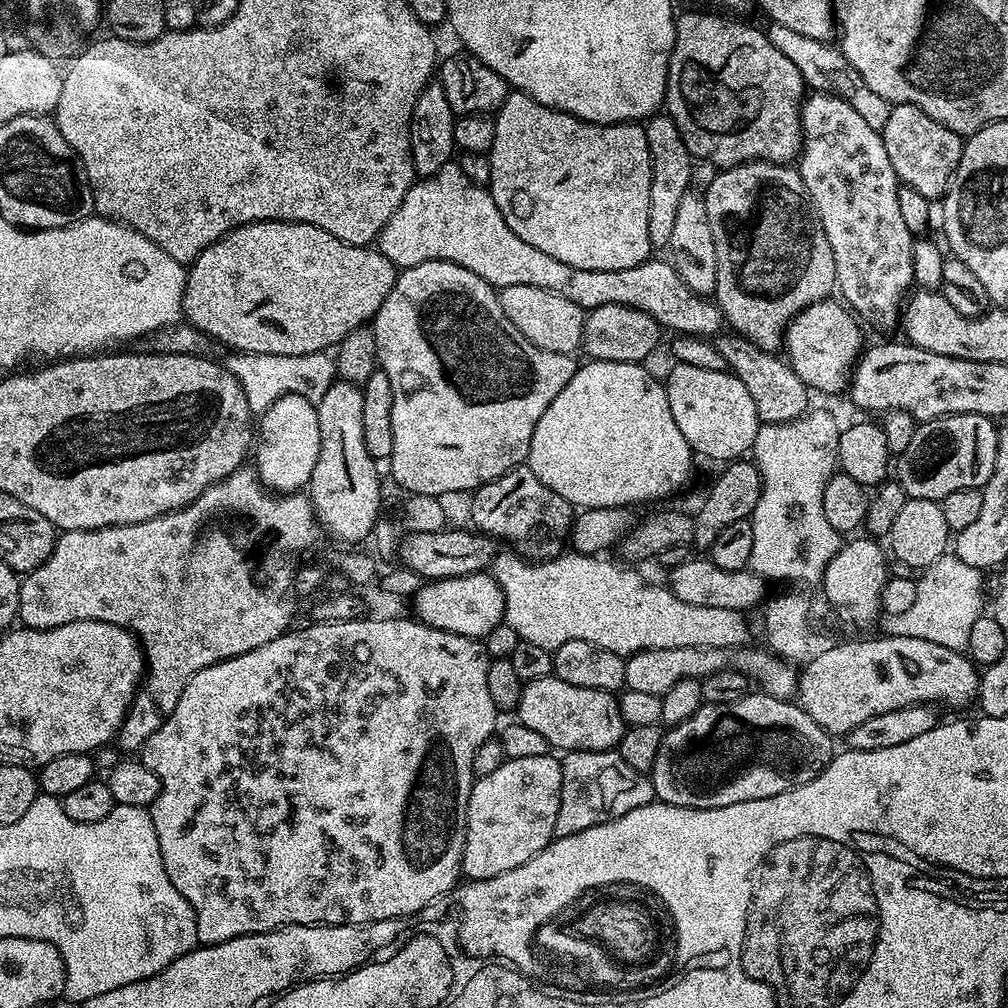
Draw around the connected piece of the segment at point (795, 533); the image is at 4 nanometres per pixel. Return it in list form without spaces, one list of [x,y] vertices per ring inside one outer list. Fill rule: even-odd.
[[[809,411],[807,414],[799,416],[796,420],[790,422],[782,422],[781,424],[765,424],[761,423],[758,434],[754,438],[750,449],[751,459],[756,465],[756,469],[760,471],[760,497],[756,503],[756,508],[752,511],[751,522],[754,530],[754,550],[750,550],[750,568],[751,571],[756,572],[757,575],[764,577],[765,581],[772,582],[772,580],[816,580],[819,581],[824,575],[824,570],[830,558],[834,556],[836,551],[840,549],[842,543],[842,533],[834,530],[834,526],[830,526],[830,522],[826,522],[826,514],[822,506],[822,498],[824,497],[824,487],[828,481],[829,476],[837,471],[838,461],[836,455],[838,454],[838,442],[840,441],[841,425],[836,425],[836,420],[828,412]]]

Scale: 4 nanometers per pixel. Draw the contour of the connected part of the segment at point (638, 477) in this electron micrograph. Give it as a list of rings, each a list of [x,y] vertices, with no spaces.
[[[605,360],[581,363],[532,431],[527,467],[554,494],[566,498],[577,509],[623,508],[637,506],[643,500],[660,500],[678,491],[692,472],[694,453],[670,414],[665,385],[661,381],[659,384],[644,367],[643,363]]]

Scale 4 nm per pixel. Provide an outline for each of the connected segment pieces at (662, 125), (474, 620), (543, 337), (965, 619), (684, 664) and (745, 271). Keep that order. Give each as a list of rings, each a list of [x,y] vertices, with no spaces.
[[[657,114],[648,117],[644,124],[646,146],[650,146],[650,162],[652,163],[652,181],[650,182],[650,224],[649,236],[653,249],[667,249],[670,233],[674,227],[678,205],[690,190],[691,168],[694,157],[686,150],[686,142],[682,142],[682,134],[678,134],[678,126],[674,126],[671,116]]]
[[[482,571],[425,583],[413,596],[412,608],[421,623],[447,632],[458,630],[461,636],[484,638],[489,632],[501,627],[504,595],[496,579],[487,571]]]
[[[506,286],[499,289],[500,305],[510,322],[534,346],[542,350],[550,350],[554,354],[573,353],[584,343],[585,309],[566,298],[558,298],[558,294],[550,294],[550,290],[542,290],[538,286]]]
[[[945,554],[929,568],[923,569],[916,580],[914,606],[897,616],[885,619],[883,631],[889,636],[922,638],[938,642],[938,646],[961,651],[969,642],[970,628],[982,614],[980,608],[981,571],[966,565],[954,554]]]
[[[741,646],[735,651],[731,648],[651,648],[641,652],[633,652],[624,661],[624,683],[627,690],[638,690],[638,694],[654,694],[662,697],[666,694],[666,690],[670,690],[670,686],[674,686],[680,680],[700,680],[723,668],[733,667],[736,671],[743,672],[749,681],[756,683],[757,680],[760,683],[757,684],[759,691],[765,692],[768,696],[773,696],[779,700],[795,697],[798,679],[797,669],[789,661],[765,650],[763,647],[761,647],[762,649],[752,647]]]
[[[752,160],[749,164],[739,164],[734,168],[717,171],[716,177],[703,189],[706,202],[706,215],[710,217],[710,230],[714,234],[714,254],[718,254],[718,270],[716,271],[716,291],[714,302],[724,315],[724,323],[735,335],[741,336],[751,344],[756,344],[763,352],[775,353],[784,343],[784,330],[794,317],[806,306],[819,300],[829,299],[836,288],[834,274],[834,254],[830,250],[830,242],[826,242],[826,234],[820,225],[820,219],[812,208],[810,198],[806,194],[806,186],[802,182],[799,171],[788,164],[771,164],[769,160]]]

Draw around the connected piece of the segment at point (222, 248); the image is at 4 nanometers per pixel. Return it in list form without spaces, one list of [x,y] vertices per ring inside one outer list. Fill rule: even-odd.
[[[263,220],[247,224],[241,228],[235,228],[234,231],[226,233],[222,239],[216,240],[198,258],[192,261],[187,269],[188,281],[184,291],[184,314],[183,319],[198,331],[204,333],[209,341],[225,344],[228,348],[233,348],[236,352],[253,352],[256,356],[272,356],[279,358],[281,356],[301,356],[302,354],[314,354],[315,352],[328,352],[335,349],[355,328],[363,328],[369,322],[376,319],[378,310],[382,302],[386,302],[386,294],[394,286],[398,275],[396,265],[391,264],[380,251],[372,246],[354,246],[334,238],[326,230],[318,230],[318,226],[309,224],[291,224],[285,220]]]

